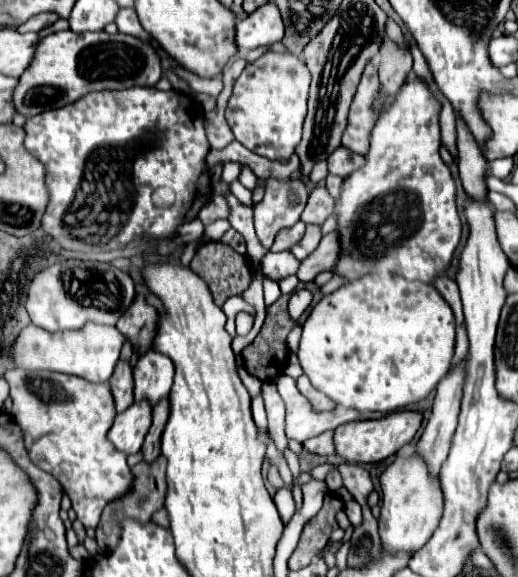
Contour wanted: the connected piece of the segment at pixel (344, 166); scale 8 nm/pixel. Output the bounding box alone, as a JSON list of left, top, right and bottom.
[328,145,364,177]

